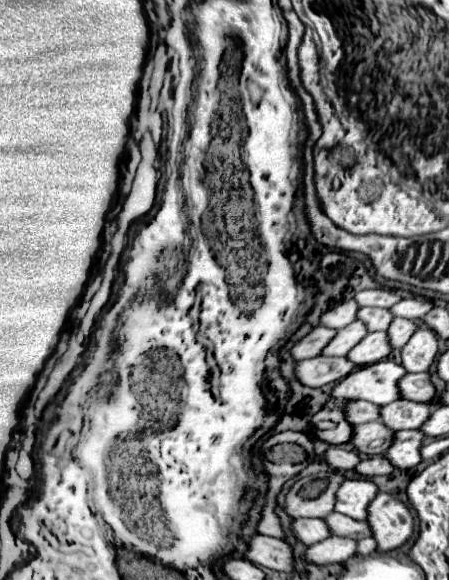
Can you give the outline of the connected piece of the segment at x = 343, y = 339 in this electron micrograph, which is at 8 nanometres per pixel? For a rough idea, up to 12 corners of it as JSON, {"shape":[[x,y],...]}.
{"shape":[[363,321],[337,331],[323,355],[347,355],[369,329]]}

